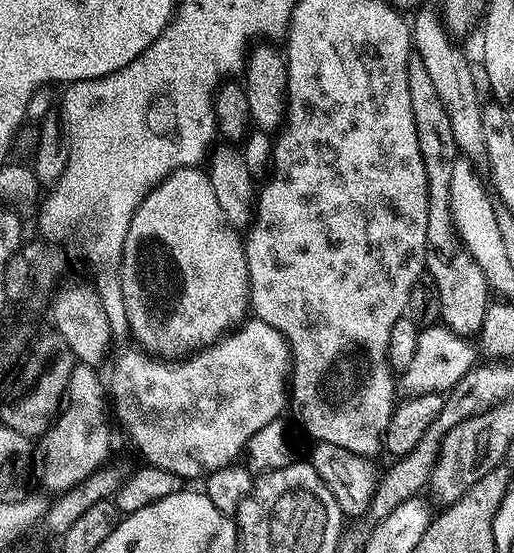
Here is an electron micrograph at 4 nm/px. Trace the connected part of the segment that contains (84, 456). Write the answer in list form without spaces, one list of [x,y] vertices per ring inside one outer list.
[[[77,363],[74,371],[70,375],[68,392],[66,400],[59,413],[56,414],[56,420],[53,421],[47,433],[42,438],[44,444],[44,465],[50,472],[56,473],[56,481],[60,484],[61,490],[74,487],[82,483],[94,470],[100,468],[109,460],[108,452],[112,449],[112,429],[108,426],[108,417],[110,421],[110,405],[106,400],[106,385],[95,368],[90,365]]]

